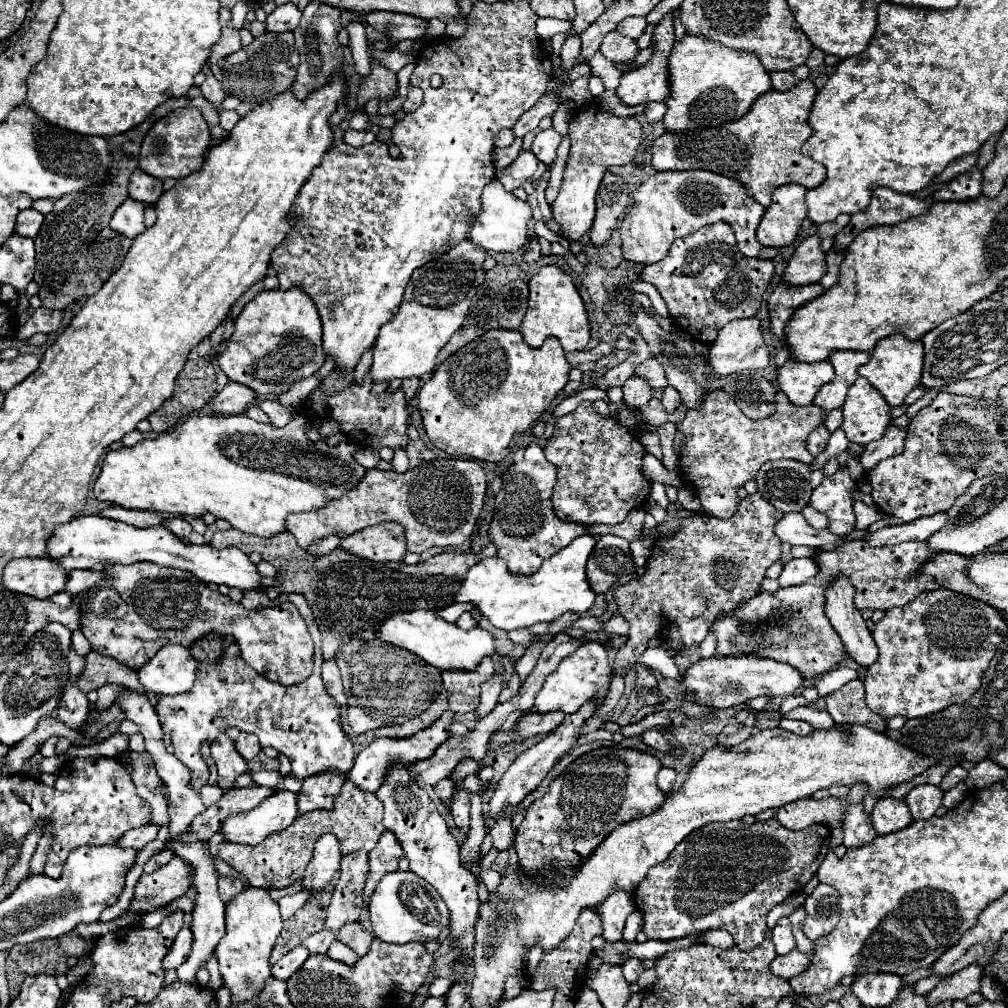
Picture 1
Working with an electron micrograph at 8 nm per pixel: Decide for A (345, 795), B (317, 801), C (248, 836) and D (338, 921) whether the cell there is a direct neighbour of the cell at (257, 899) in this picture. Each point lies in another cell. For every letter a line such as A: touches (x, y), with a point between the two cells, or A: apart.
A: touches (260, 887)
B: apart
C: apart
D: apart

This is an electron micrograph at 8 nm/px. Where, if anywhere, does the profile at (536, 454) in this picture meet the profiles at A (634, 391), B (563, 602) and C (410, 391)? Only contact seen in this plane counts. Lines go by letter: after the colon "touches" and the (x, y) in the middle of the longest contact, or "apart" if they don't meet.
A: apart
B: touches (542, 561)
C: apart

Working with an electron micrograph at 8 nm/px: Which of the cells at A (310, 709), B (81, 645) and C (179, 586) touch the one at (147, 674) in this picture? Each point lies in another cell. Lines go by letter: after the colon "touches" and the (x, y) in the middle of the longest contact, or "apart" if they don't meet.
A: touches (187, 690)
B: apart
C: touches (160, 648)

